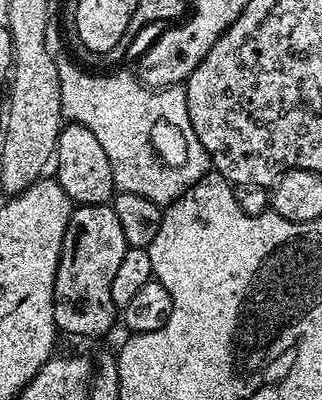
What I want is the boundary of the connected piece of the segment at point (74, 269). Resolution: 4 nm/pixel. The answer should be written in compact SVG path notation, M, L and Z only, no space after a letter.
M84 203L75 206L73 213L68 221L68 229L64 229L64 245L60 249L60 261L56 269L56 277L54 278L54 325L59 332L62 331L66 335L79 335L82 339L94 339L97 335L106 335L113 329L114 323L116 327L116 308L112 301L112 277L116 277L116 269L120 266L120 260L124 257L127 245L124 241L124 228L120 225L120 220L116 218L113 206L105 203Z

